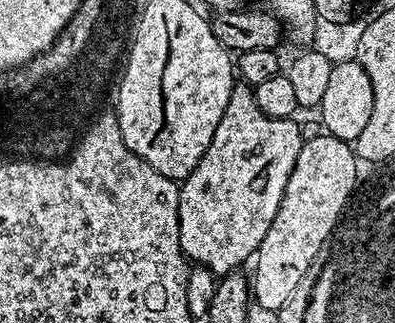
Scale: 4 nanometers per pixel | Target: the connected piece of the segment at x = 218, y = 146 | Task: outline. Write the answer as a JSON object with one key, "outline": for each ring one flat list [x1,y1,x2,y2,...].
{"outline":[[234,85,223,120,219,120,219,128,215,128,207,152,203,152,197,167,179,186,181,247,190,263,205,266,212,274,224,276,234,273,248,258,250,261,256,255,263,236,267,236,267,228,271,228,271,220,275,220,275,212,279,212,291,168,295,168,295,160,301,151,303,133,295,123,293,118,268,118,255,104,250,87]]}

